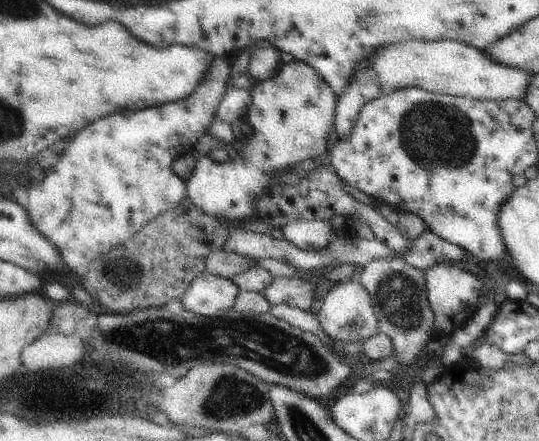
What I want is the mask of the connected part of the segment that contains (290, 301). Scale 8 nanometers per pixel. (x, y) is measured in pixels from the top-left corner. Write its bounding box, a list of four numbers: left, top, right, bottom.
[260,278,316,312]

